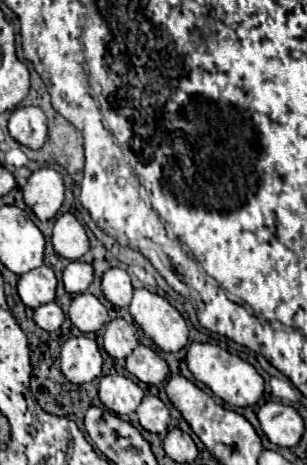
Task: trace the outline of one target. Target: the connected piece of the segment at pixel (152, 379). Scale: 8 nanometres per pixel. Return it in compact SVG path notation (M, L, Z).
M138 346L128 358L126 368L144 384L160 384L168 376L168 364L158 352L148 346Z

